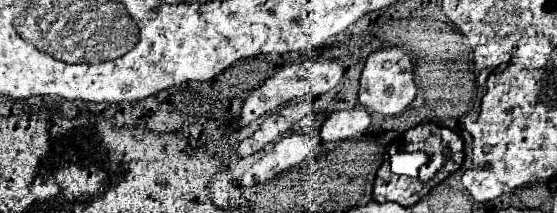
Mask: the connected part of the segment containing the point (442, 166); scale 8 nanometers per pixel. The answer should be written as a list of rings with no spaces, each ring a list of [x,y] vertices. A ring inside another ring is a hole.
[[[419,124],[407,130],[407,142],[401,142],[399,148],[407,152],[425,152],[429,156],[429,164],[433,164],[433,178],[437,182],[459,170],[465,158],[463,138],[453,130],[437,124]]]

